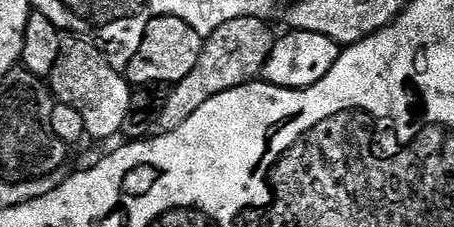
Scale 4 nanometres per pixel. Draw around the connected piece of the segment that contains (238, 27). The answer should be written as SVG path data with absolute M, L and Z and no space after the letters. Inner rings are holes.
M263 17L230 19L230 23L222 23L218 31L207 37L194 71L190 71L190 75L186 75L186 79L177 85L171 86L169 93L172 94L165 99L164 106L158 109L159 128L166 133L174 131L182 127L182 123L186 123L186 119L190 119L190 115L202 107L202 103L214 99L214 95L257 80L264 72L264 64L274 44L272 29L268 25L271 24Z

